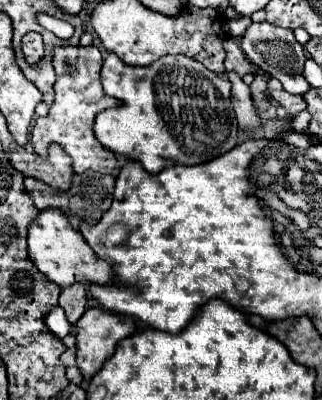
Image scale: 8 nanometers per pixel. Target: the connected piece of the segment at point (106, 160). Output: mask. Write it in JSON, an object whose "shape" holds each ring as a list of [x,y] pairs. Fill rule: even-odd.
{"shape":[[[60,45],[60,47],[54,47],[52,63],[56,69],[56,85],[54,85],[56,95],[54,95],[50,113],[34,121],[34,127],[30,133],[34,151],[42,155],[46,153],[46,147],[50,143],[58,143],[72,157],[72,167],[76,173],[84,173],[88,169],[98,171],[98,173],[112,173],[116,169],[116,155],[108,151],[106,147],[102,147],[92,131],[94,117],[98,111],[120,105],[118,99],[112,99],[104,95],[102,91],[102,83],[100,83],[102,55],[100,51],[94,45],[90,47]]]}

